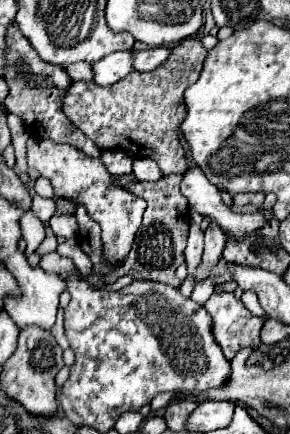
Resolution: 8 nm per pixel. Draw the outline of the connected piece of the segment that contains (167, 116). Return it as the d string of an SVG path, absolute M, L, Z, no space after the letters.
M188 38L188 40L182 40L180 44L176 44L176 46L172 48L168 60L166 60L164 64L160 64L160 68L154 68L152 72L130 72L124 80L118 80L116 84L104 86L104 88L100 88L100 86L96 86L96 84L92 84L92 82L72 82L70 88L68 88L68 92L66 92L66 96L64 96L64 114L68 116L68 120L72 120L74 126L78 126L88 138L92 138L94 144L96 144L100 150L122 148L124 152L132 154L134 158L146 158L146 156L150 156L150 158L160 166L160 170L164 172L164 176L168 176L168 174L172 174L172 172L184 174L184 150L182 150L182 142L178 140L178 136L180 136L180 124L182 124L182 120L184 120L184 116L186 116L184 90L186 90L190 84L194 84L194 82L198 80L198 76L200 76L200 72L202 72L202 64L204 64L204 60L206 60L206 54L208 54L208 52L206 52L206 48L202 46L202 42L200 42L198 38Z

